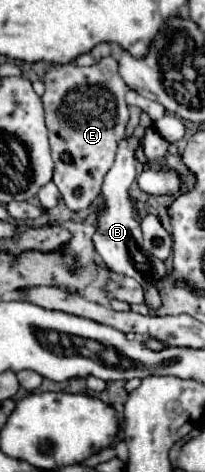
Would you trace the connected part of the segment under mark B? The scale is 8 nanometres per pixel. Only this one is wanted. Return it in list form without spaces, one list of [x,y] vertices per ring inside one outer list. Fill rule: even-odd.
[[[135,138],[121,140],[115,164],[111,166],[111,170],[103,178],[103,186],[101,186],[101,198],[103,198],[103,202],[101,202],[101,208],[95,212],[97,232],[93,234],[93,246],[95,246],[101,262],[111,272],[121,274],[121,276],[131,276],[131,278],[135,278],[143,286],[145,304],[149,308],[149,314],[155,314],[155,310],[161,306],[161,298],[159,298],[159,294],[155,294],[155,290],[157,290],[155,284],[157,284],[157,278],[165,276],[165,264],[159,262],[159,260],[155,260],[153,256],[145,254],[143,240],[141,240],[143,234],[141,234],[141,228],[139,228],[137,210],[135,210],[135,206],[131,202],[131,196],[129,196],[129,186],[137,178],[137,172],[135,172],[135,150],[137,148],[139,148],[139,140],[135,140]],[[137,256],[143,256],[147,262],[153,262],[153,280],[151,282],[145,282],[145,278],[141,276],[141,272],[137,272],[137,268],[135,268]]]

